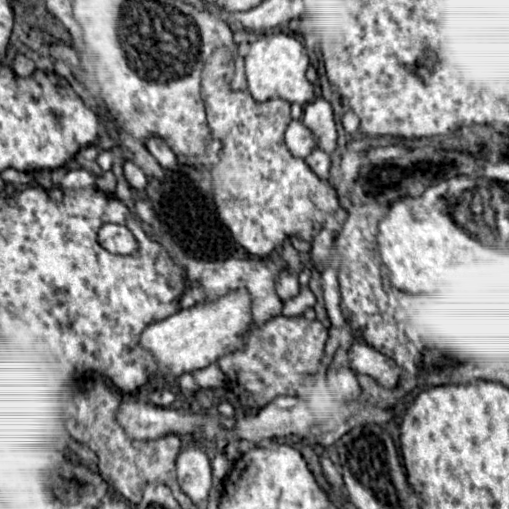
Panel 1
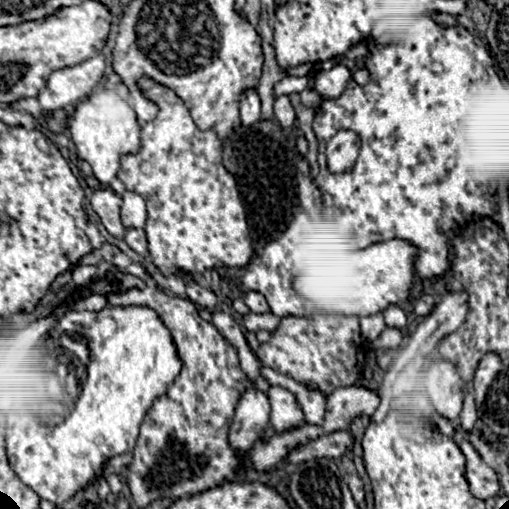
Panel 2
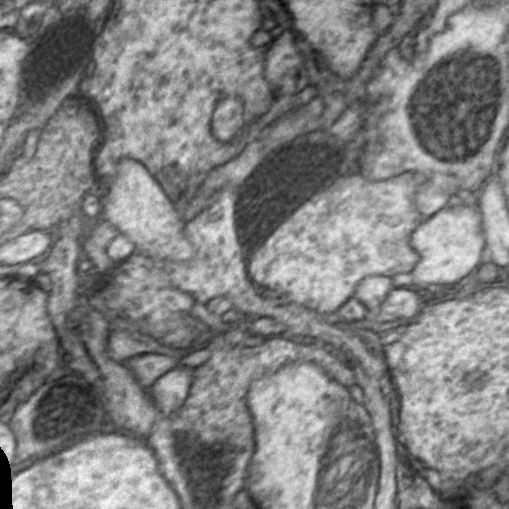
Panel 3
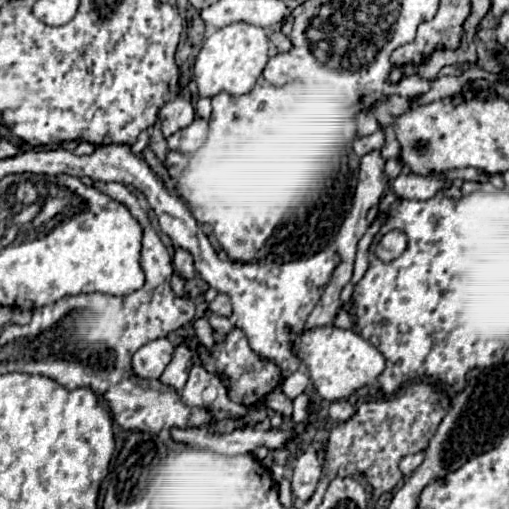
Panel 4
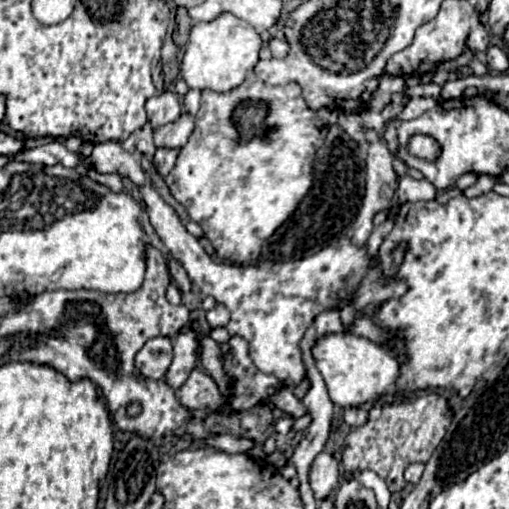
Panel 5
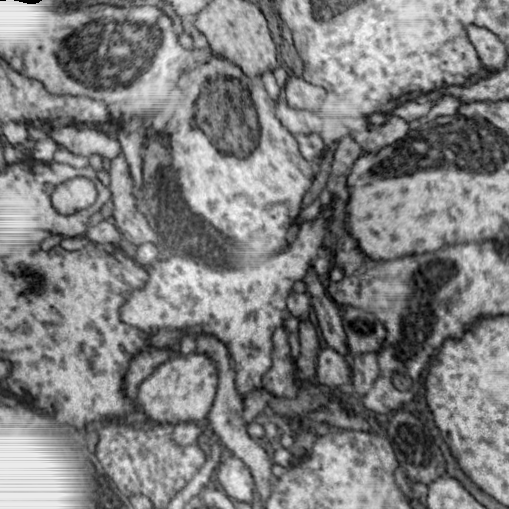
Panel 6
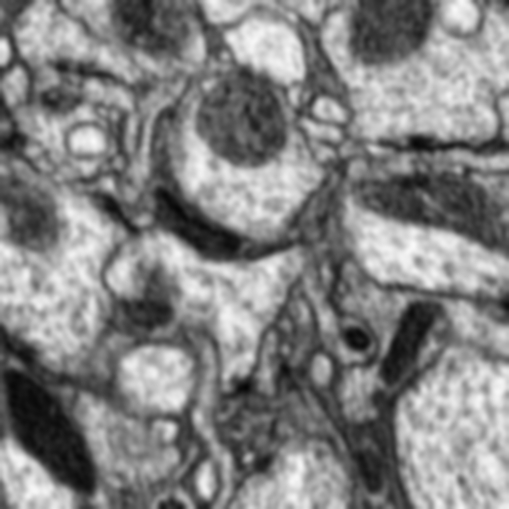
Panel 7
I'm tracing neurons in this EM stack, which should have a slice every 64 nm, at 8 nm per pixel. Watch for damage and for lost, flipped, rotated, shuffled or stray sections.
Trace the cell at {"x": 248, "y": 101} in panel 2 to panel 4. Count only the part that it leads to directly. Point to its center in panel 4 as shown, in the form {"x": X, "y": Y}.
{"x": 366, "y": 124}

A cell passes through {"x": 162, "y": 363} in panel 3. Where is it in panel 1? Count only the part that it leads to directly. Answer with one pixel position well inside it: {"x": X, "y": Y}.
{"x": 342, "y": 383}

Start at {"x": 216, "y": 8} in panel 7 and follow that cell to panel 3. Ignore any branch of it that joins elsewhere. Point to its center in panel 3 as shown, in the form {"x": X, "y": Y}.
{"x": 500, "y": 233}

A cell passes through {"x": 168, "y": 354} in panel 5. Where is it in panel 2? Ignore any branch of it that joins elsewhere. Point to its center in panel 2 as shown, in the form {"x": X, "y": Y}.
{"x": 252, "y": 415}

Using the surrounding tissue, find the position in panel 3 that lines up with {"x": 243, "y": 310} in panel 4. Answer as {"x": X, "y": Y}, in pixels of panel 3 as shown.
{"x": 207, "y": 288}

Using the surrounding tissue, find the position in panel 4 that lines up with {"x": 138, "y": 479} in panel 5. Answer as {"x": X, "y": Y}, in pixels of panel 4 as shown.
{"x": 143, "y": 478}

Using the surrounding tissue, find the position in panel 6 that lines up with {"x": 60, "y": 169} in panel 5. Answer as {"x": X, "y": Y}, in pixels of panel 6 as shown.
{"x": 439, "y": 119}

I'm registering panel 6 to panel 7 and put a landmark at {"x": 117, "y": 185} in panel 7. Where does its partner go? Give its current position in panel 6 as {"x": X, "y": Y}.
{"x": 115, "y": 228}

